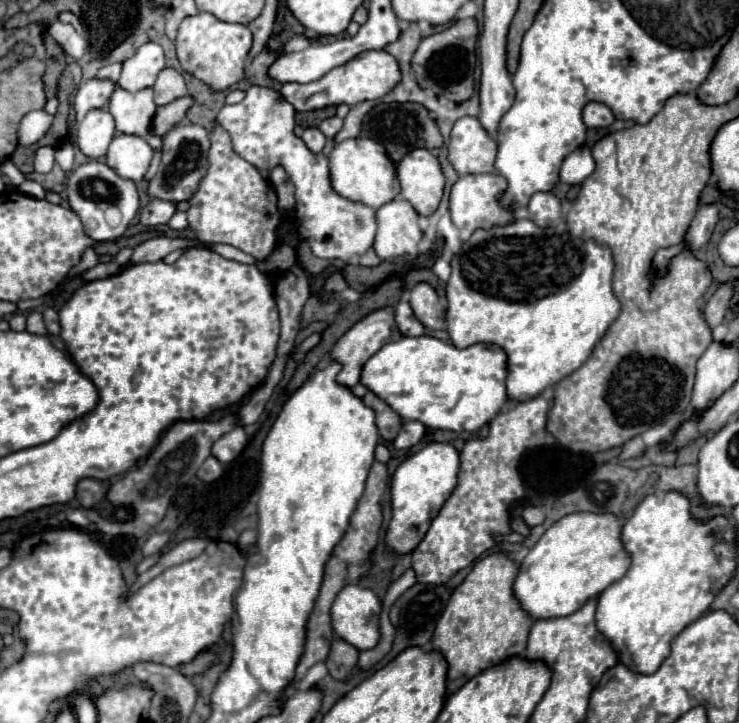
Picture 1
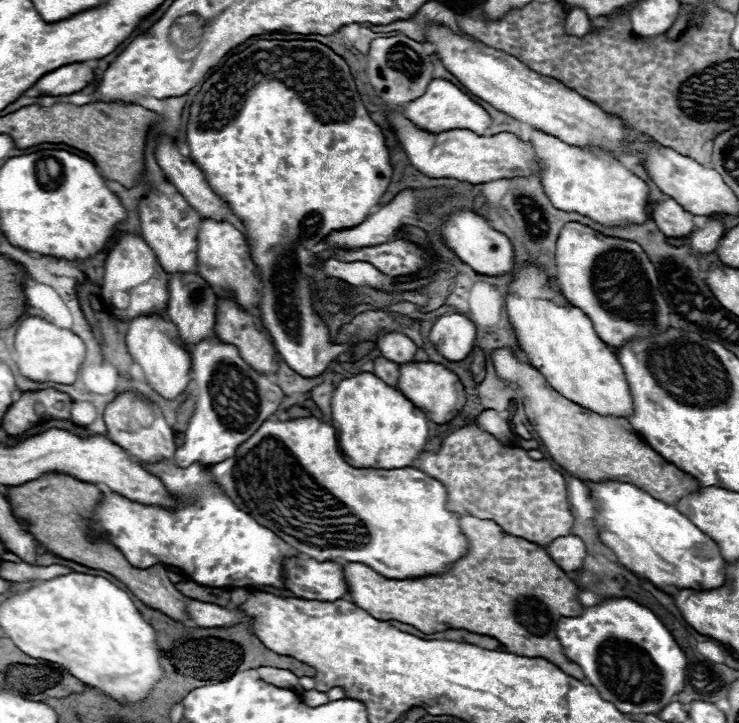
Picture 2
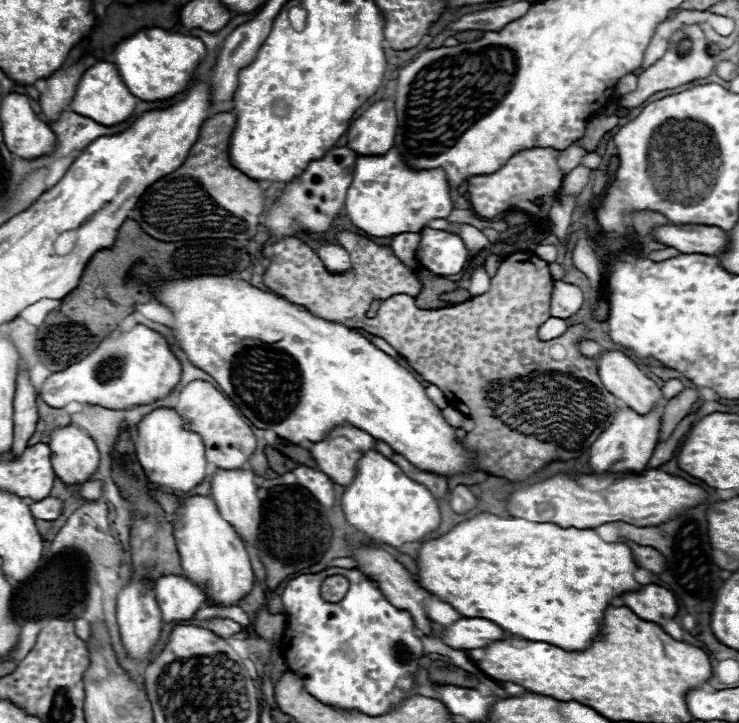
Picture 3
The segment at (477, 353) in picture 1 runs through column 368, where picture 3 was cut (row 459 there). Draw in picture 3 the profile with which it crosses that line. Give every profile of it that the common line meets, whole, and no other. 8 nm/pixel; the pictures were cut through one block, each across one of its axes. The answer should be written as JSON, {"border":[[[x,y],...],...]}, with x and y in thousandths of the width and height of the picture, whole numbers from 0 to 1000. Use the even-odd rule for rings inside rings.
{"border":[[[509,622],[493,625],[484,636],[482,661],[463,683],[463,705],[482,733],[533,758],[566,750],[595,728],[595,703],[585,680],[574,669],[555,664],[539,642]]]}

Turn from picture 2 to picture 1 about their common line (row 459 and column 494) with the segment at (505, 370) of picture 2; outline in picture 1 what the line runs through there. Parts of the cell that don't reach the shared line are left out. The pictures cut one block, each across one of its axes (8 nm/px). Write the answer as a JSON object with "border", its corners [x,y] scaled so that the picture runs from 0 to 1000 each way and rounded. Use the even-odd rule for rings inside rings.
{"border":[[[668,763],[644,777],[628,805],[612,819],[609,833],[590,863],[585,893],[595,899],[606,913],[606,960],[641,938],[652,927],[685,913],[696,905],[712,902],[712,885],[723,855],[701,835],[696,824],[696,802],[701,797],[701,780],[682,763]]]}

